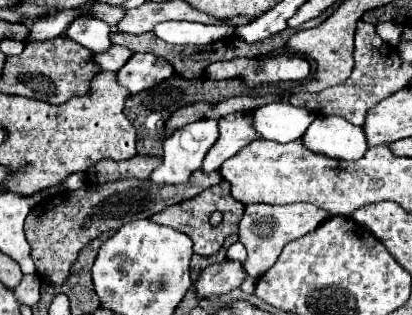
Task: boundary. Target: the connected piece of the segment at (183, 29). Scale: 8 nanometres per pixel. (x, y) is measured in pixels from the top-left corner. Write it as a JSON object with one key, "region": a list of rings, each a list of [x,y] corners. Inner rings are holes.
{"region":[[[162,22],[154,28],[156,36],[168,44],[210,44],[236,32],[232,24],[198,24],[198,22]]]}

